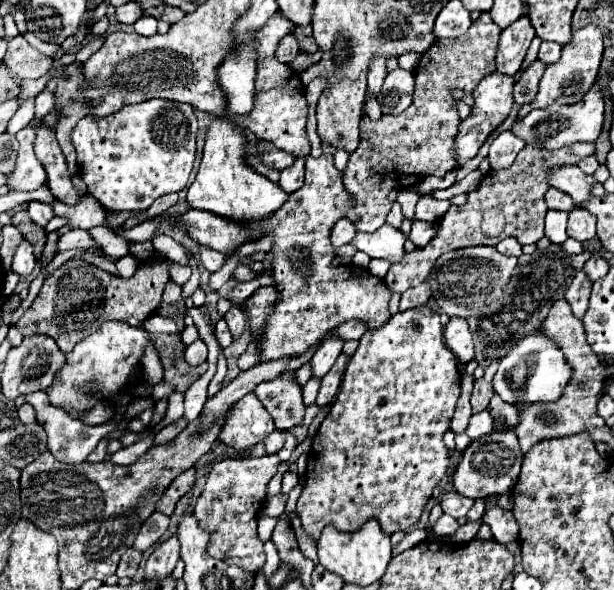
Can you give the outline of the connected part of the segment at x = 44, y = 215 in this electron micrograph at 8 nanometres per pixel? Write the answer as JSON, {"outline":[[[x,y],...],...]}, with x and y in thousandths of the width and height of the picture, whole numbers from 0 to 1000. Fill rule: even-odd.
{"outline":[[[55,341],[55,344],[46,347],[46,361],[49,361],[49,371],[59,381],[65,381],[65,385],[75,385],[78,375],[88,368],[85,351],[81,347],[72,347],[72,344],[62,344],[62,341]]]}

